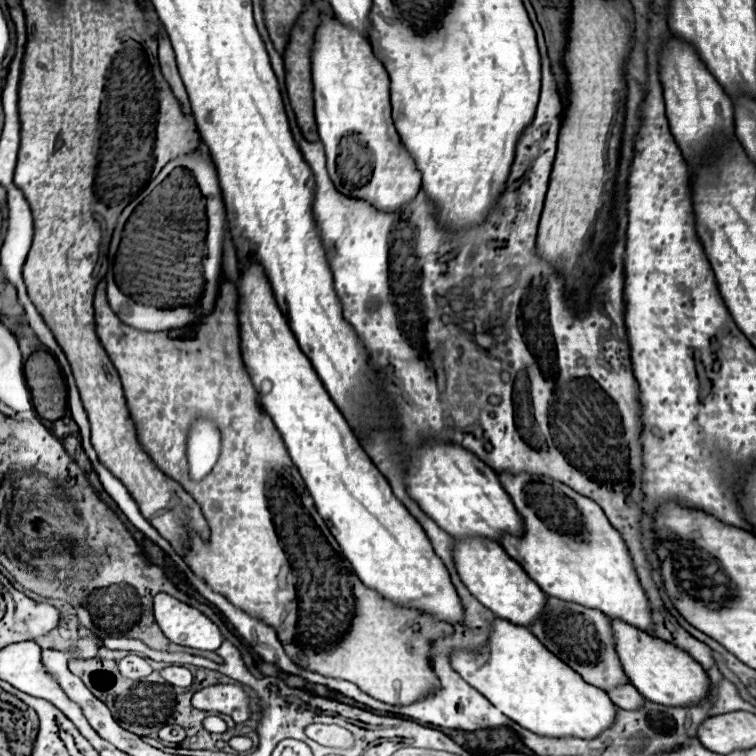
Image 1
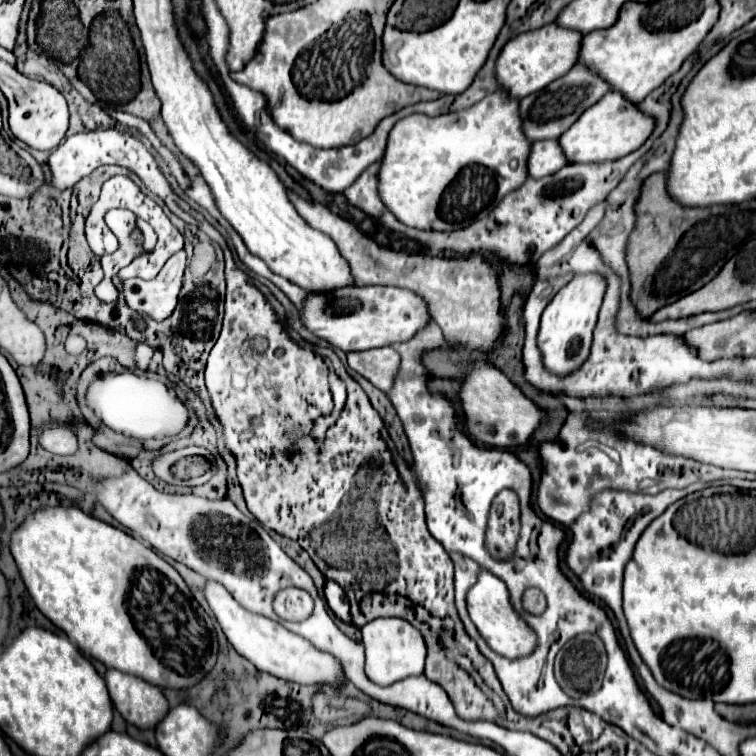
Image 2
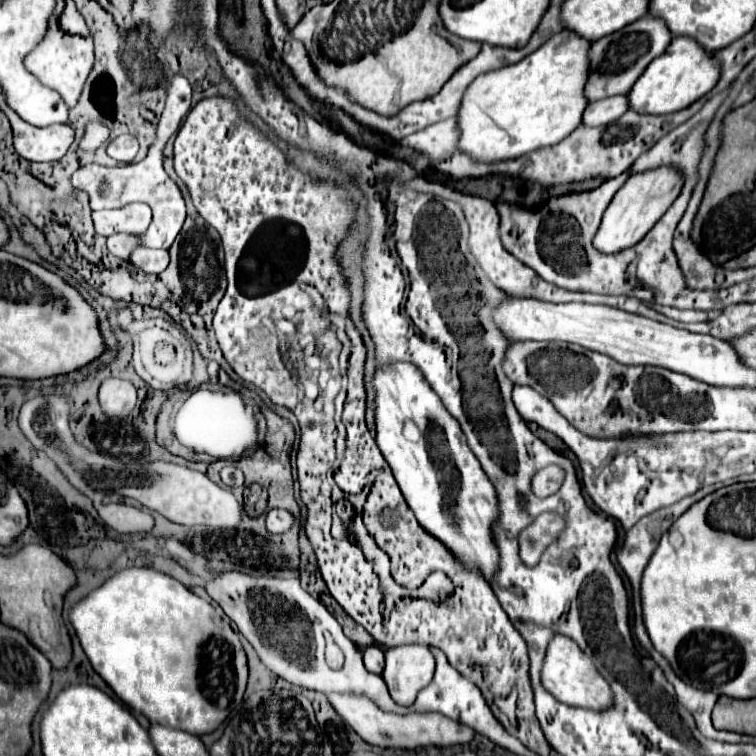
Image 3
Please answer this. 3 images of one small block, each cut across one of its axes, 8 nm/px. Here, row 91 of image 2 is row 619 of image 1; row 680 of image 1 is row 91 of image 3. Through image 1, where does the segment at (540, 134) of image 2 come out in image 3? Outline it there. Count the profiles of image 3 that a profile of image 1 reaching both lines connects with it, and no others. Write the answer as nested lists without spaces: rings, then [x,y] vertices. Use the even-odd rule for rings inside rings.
[[[646,14],[640,20],[628,24],[626,28],[596,40],[590,48],[590,78],[586,86],[586,98],[590,102],[596,102],[610,94],[628,94],[632,90],[632,84],[644,72],[644,68],[668,48],[670,40],[672,32],[666,28],[664,20],[652,14]]]

